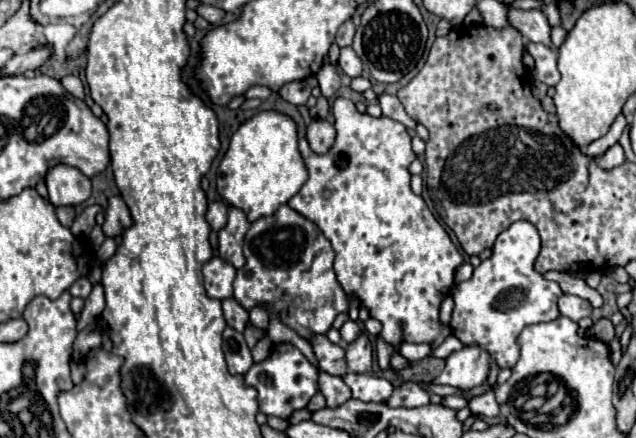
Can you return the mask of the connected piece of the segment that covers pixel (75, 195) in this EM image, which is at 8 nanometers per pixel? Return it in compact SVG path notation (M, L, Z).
M56 165L48 171L46 187L50 201L56 207L76 207L90 197L90 179L66 165Z

